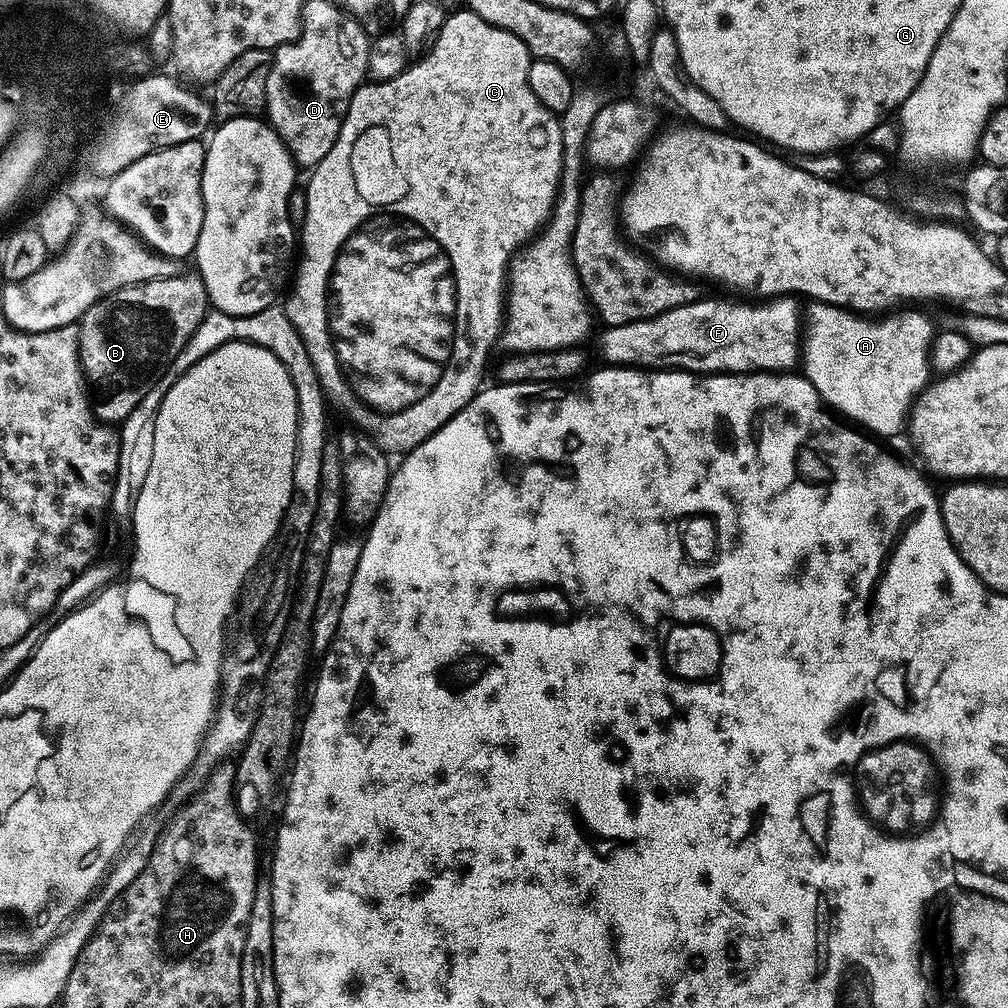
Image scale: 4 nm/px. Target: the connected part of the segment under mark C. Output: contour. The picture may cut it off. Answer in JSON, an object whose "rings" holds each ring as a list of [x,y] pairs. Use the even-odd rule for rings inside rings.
{"rings":[[[467,10],[456,12],[453,16],[452,13],[445,15],[444,25],[438,38],[432,43],[432,49],[419,57],[411,66],[405,68],[402,74],[398,74],[398,78],[361,84],[360,89],[354,94],[354,98],[350,98],[350,106],[344,115],[338,138],[334,142],[334,146],[330,146],[330,154],[326,154],[326,158],[322,158],[322,162],[318,162],[315,168],[311,169],[309,176],[312,177],[309,178],[308,184],[306,183],[308,193],[306,218],[298,232],[298,244],[302,252],[304,248],[304,257],[301,260],[299,257],[298,263],[295,265],[294,279],[290,284],[292,293],[289,294],[288,301],[283,301],[282,307],[284,313],[290,318],[294,330],[298,330],[298,334],[306,346],[306,354],[310,354],[310,362],[314,362],[314,370],[318,374],[318,382],[324,391],[325,401],[331,407],[333,404],[352,423],[349,425],[355,426],[369,440],[373,440],[385,454],[411,452],[413,448],[426,442],[426,438],[433,436],[443,424],[450,422],[450,418],[454,418],[454,414],[458,414],[458,410],[465,408],[480,391],[485,383],[484,367],[488,364],[488,355],[491,354],[492,347],[494,349],[497,347],[502,331],[502,321],[506,311],[506,277],[509,263],[517,249],[539,232],[547,224],[548,217],[552,214],[552,206],[560,191],[560,171],[564,165],[562,130],[560,129],[560,116],[546,106],[542,106],[542,102],[538,102],[534,90],[530,90],[530,66],[533,59],[532,53],[528,51],[522,38],[510,34],[510,30],[498,30],[498,26],[490,26],[490,22],[478,18],[478,14]],[[340,262],[344,262],[348,266],[350,264],[356,266],[358,272],[364,272],[364,276],[368,276],[366,280],[372,278],[374,292],[362,290],[360,302],[358,302],[358,292],[348,292],[350,288],[344,288],[344,286],[348,286],[344,282],[346,274],[342,274],[342,278],[340,278],[340,272],[346,272],[344,270],[346,266],[342,266],[342,270],[340,270]],[[340,292],[342,292],[340,302],[334,308],[334,298]],[[450,334],[460,336],[460,338],[456,338],[456,354],[454,354],[448,374],[436,388],[434,396],[430,396],[422,404],[414,406],[410,412],[386,418],[380,424],[376,424],[374,414],[362,410],[356,402],[352,402],[354,390],[350,394],[348,388],[344,388],[344,382],[340,380],[340,370],[346,374],[350,374],[350,372],[344,368],[336,368],[336,362],[340,362],[340,356],[344,362],[362,370],[362,364],[378,364],[388,358],[396,360],[398,344],[402,344],[402,346],[406,344],[418,356],[426,356],[432,360],[444,360],[448,356]]]}

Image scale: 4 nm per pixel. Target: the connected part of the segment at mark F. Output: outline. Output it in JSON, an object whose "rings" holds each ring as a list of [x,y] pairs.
{"rings":[[[792,296],[770,298],[765,302],[740,302],[744,304],[726,304],[722,300],[703,300],[697,298],[690,304],[683,304],[677,308],[666,310],[654,318],[646,318],[638,322],[630,322],[622,326],[608,326],[600,336],[600,352],[605,356],[607,363],[612,366],[635,366],[645,370],[679,370],[681,372],[699,372],[701,374],[727,374],[730,372],[774,372],[783,373],[797,367],[798,353],[801,351],[802,341],[802,308],[795,304]]]}

